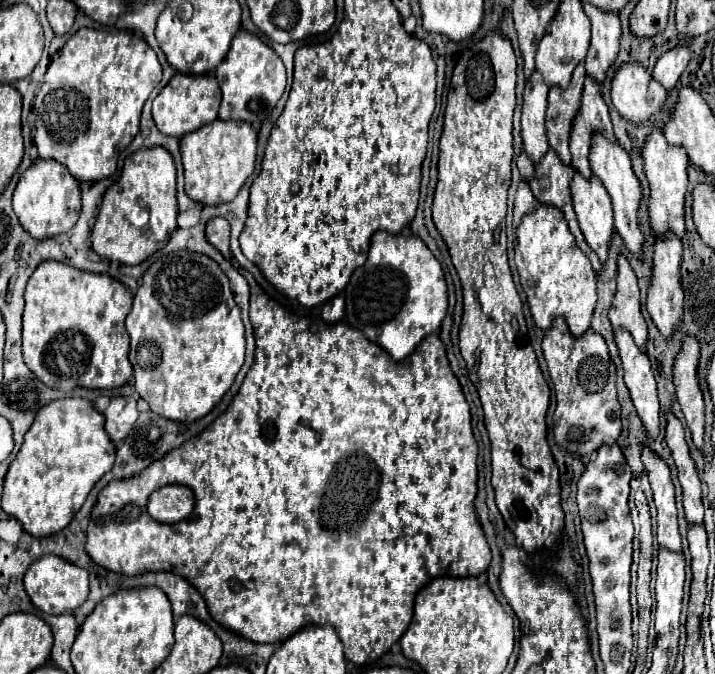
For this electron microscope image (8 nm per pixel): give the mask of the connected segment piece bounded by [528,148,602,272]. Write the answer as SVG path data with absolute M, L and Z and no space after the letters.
M548 148L548 152L540 158L540 162L534 164L534 178L530 180L530 190L536 196L536 200L542 200L542 204L550 204L556 206L564 212L568 224L570 224L570 232L574 234L580 250L590 258L592 268L598 272L600 270L600 260L596 256L596 252L586 244L580 228L578 228L578 220L572 208L572 198L570 198L570 180L574 176L574 168L566 166L552 148Z

